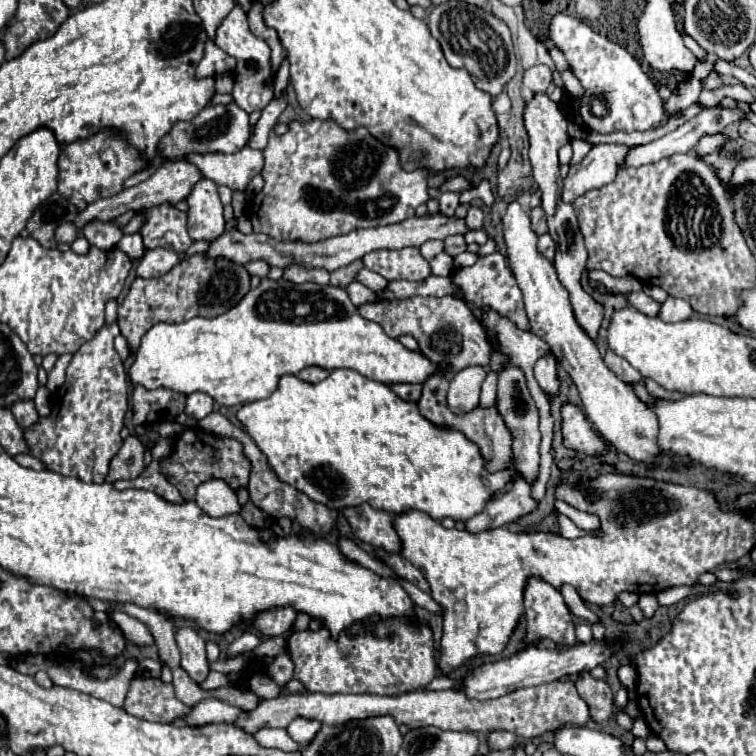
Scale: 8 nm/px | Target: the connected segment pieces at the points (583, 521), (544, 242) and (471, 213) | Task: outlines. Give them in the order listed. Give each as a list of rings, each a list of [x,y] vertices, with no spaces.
[[[558,500],[558,502],[556,502],[556,510],[558,510],[560,514],[568,516],[570,520],[574,520],[574,524],[576,524],[578,528],[584,528],[584,530],[594,530],[594,528],[598,528],[598,526],[600,526],[600,518],[598,518],[596,514],[590,514],[590,512],[580,512],[580,510],[576,510],[576,508],[568,506],[568,504],[566,504],[566,502],[562,502],[562,500]]]
[[[542,234],[540,236],[540,240],[538,240],[538,250],[540,250],[540,254],[544,254],[546,258],[554,258],[554,254],[556,254],[556,242],[552,240],[552,236],[550,234]]]
[[[472,206],[468,210],[468,214],[466,214],[466,226],[468,226],[468,230],[480,230],[482,228],[482,218],[484,218],[482,208]]]

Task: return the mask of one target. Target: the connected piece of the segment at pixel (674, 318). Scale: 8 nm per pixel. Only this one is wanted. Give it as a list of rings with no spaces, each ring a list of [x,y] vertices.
[[[668,298],[664,304],[662,304],[662,310],[658,314],[658,318],[662,318],[664,322],[682,322],[682,320],[688,320],[692,316],[692,306],[690,302],[686,302],[684,298]]]

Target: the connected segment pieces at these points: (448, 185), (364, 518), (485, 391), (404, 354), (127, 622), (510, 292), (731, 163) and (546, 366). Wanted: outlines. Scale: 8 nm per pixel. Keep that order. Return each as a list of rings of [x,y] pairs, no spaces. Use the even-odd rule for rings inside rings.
[[[452,176],[452,178],[446,178],[446,182],[440,186],[440,192],[462,194],[464,190],[470,190],[470,188],[472,188],[470,180],[466,180],[464,176]]]
[[[358,504],[342,508],[342,514],[352,526],[352,532],[358,540],[368,542],[386,552],[398,552],[400,540],[392,528],[394,516],[384,510],[374,510],[370,504]]]
[[[488,372],[484,384],[482,384],[482,394],[480,394],[480,406],[492,406],[496,398],[496,374]]]
[[[262,278],[258,288],[250,290],[234,308],[212,320],[196,316],[180,324],[154,324],[142,336],[142,344],[136,350],[128,376],[134,386],[144,386],[146,390],[168,388],[186,396],[192,392],[206,392],[218,404],[236,406],[268,398],[276,390],[280,376],[290,372],[298,374],[302,368],[312,364],[326,370],[352,368],[362,376],[382,384],[424,382],[432,372],[440,370],[440,366],[434,366],[420,352],[410,352],[398,340],[392,340],[382,330],[382,326],[362,318],[344,288],[324,288],[312,282],[294,284],[288,280],[276,282],[270,278]]]
[[[110,610],[108,614],[110,614],[110,618],[122,628],[124,636],[126,636],[130,642],[134,642],[134,644],[138,644],[138,646],[148,646],[148,644],[154,642],[152,634],[148,632],[148,628],[146,628],[140,620],[132,618],[132,616],[128,616],[126,612],[120,612],[120,610]]]
[[[500,252],[478,258],[478,262],[474,266],[454,270],[450,278],[452,278],[452,284],[456,286],[456,298],[460,298],[468,304],[468,308],[476,320],[482,322],[482,310],[490,308],[490,310],[502,314],[504,318],[510,318],[510,322],[514,322],[514,326],[518,326],[520,330],[530,330],[530,320],[526,316],[524,302],[522,302],[522,290],[518,288],[516,278],[508,266],[506,258]]]
[[[710,154],[710,156],[706,156],[704,160],[706,160],[710,166],[716,168],[718,178],[720,178],[722,184],[726,186],[726,182],[730,180],[730,174],[732,174],[736,162],[738,162],[738,158],[734,158],[734,156],[724,156],[724,154]]]
[[[540,358],[534,366],[534,376],[540,384],[540,388],[546,392],[546,396],[550,400],[554,400],[560,392],[560,380],[558,380],[558,372],[556,372],[556,360],[554,358]]]

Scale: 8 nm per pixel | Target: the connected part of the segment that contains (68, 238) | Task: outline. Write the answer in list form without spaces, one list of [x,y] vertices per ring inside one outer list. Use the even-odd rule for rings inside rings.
[[[66,222],[66,224],[58,226],[58,230],[56,230],[56,242],[72,244],[76,236],[78,236],[78,228],[76,228],[74,222]]]

